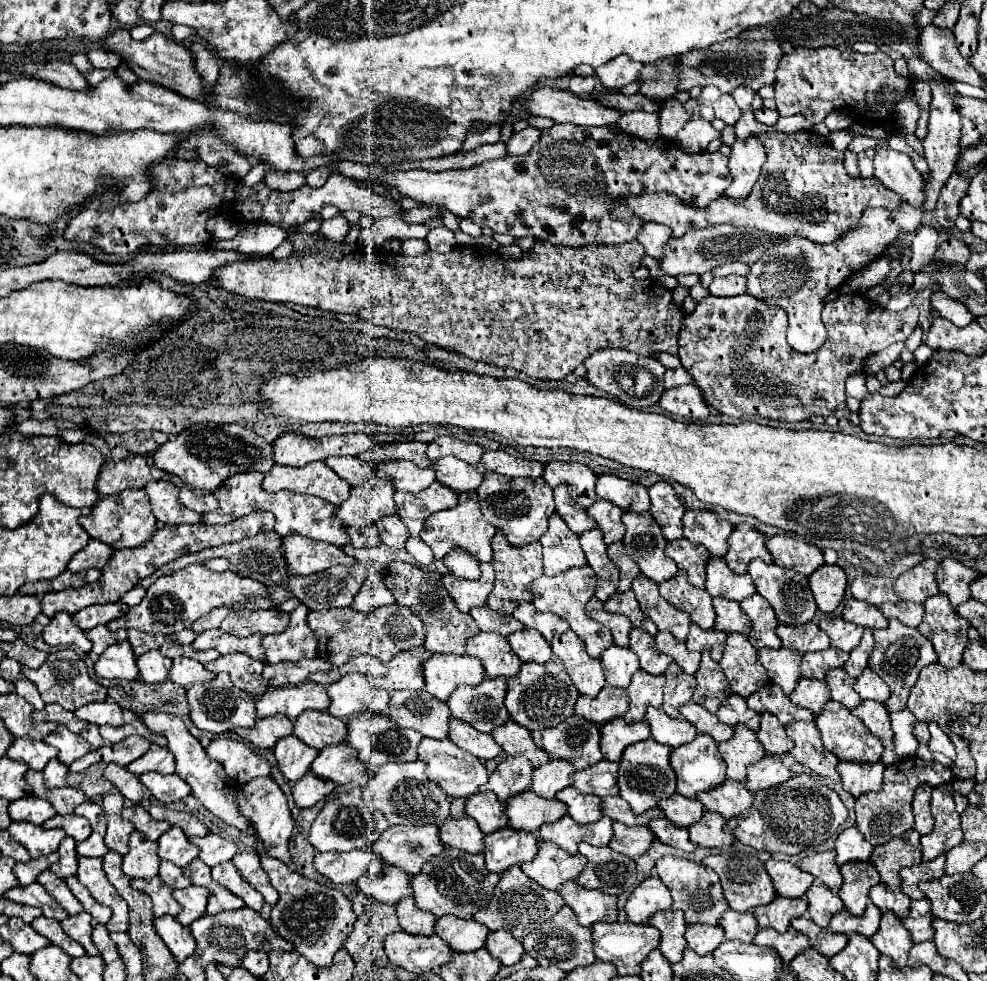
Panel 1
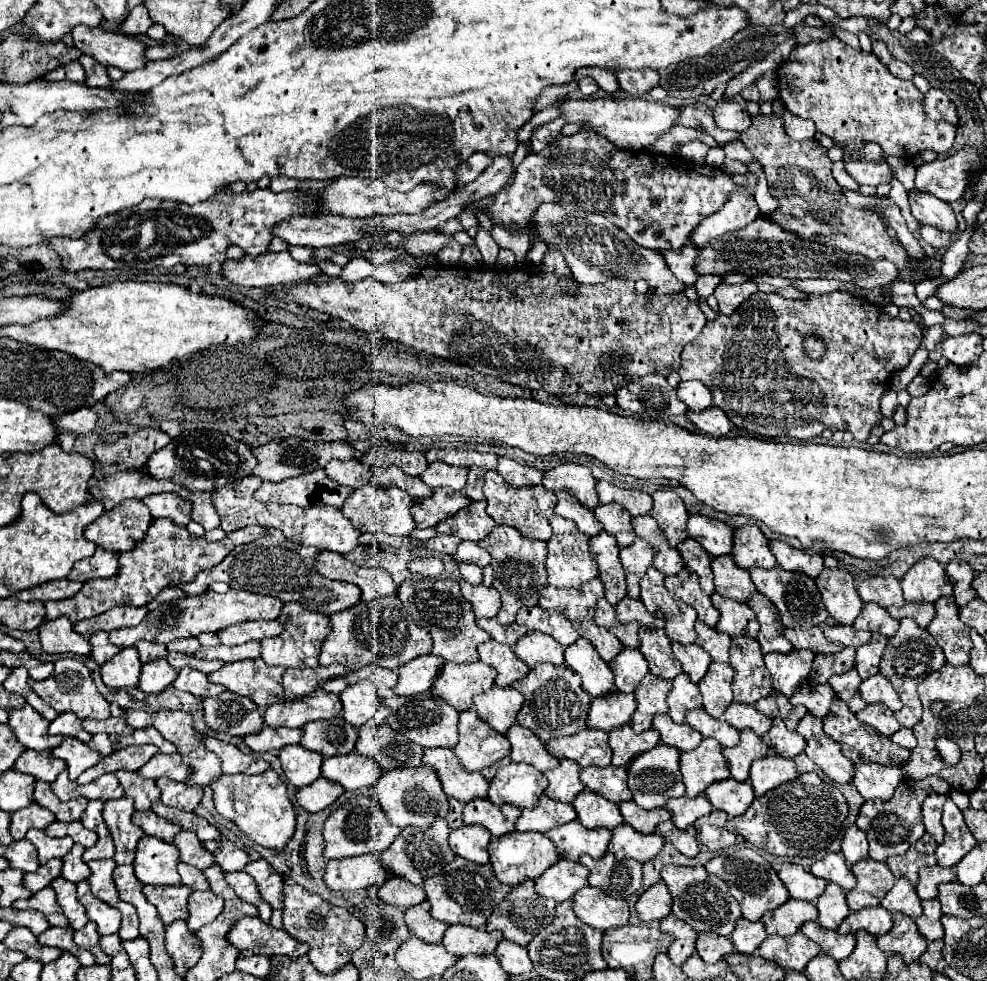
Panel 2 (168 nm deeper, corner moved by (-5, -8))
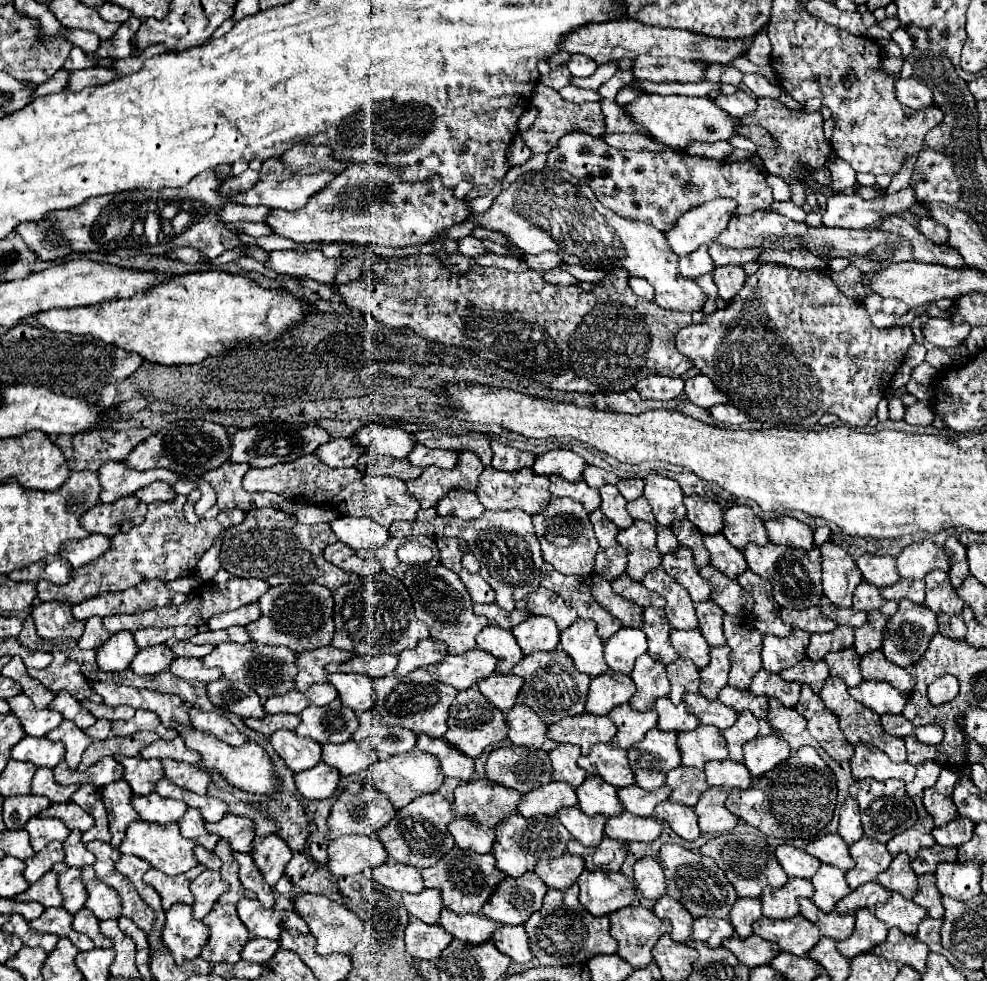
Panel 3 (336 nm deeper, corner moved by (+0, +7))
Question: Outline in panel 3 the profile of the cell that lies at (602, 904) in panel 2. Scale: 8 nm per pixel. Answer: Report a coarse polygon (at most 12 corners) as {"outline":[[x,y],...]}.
{"outline":[[585,870],[579,902],[593,916],[633,904],[623,872]]}

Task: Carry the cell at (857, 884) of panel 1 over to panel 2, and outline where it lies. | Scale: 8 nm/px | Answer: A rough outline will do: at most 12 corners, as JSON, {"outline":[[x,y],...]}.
{"outline":[[874,859],[852,865],[856,887],[850,911],[880,905],[896,883],[888,865]]}

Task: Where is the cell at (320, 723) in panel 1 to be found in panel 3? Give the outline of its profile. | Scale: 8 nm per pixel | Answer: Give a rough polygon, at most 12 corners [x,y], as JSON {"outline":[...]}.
{"outline":[[339,698],[301,712],[297,734],[319,744],[347,742],[355,712]]}

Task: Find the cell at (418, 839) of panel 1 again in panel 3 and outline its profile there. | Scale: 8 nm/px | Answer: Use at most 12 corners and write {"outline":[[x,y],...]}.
{"outline":[[419,796],[377,836],[397,862],[429,868],[453,848],[451,802]]}

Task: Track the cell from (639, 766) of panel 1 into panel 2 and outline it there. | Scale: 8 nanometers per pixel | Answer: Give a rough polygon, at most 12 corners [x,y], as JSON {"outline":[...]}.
{"outline":[[658,745],[628,767],[642,809],[684,795],[680,753]]}

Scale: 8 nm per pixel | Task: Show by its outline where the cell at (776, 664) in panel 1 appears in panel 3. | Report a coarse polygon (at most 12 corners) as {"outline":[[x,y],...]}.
{"outline":[[811,634],[765,636],[763,668],[777,674],[803,660]]}

